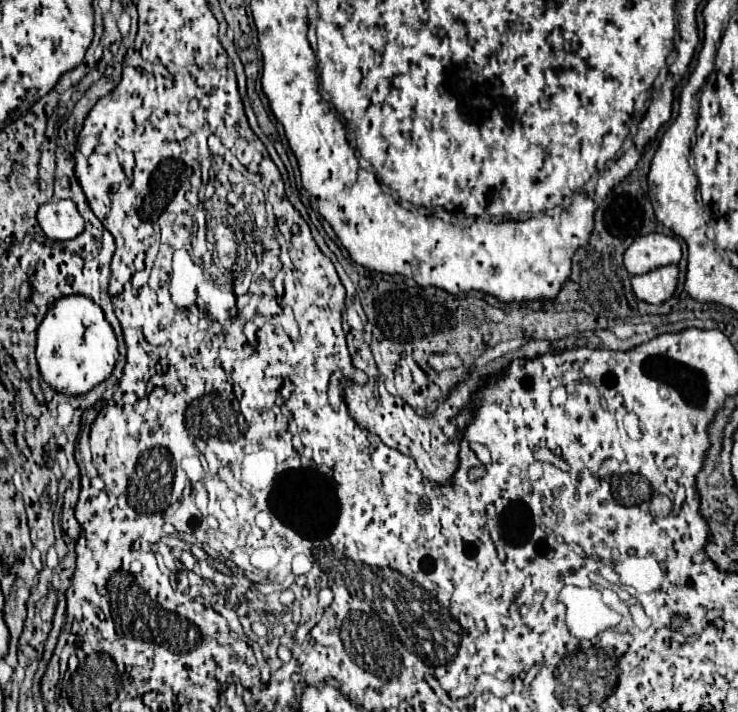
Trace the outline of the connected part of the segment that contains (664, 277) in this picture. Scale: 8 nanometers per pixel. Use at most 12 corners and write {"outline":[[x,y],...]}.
{"outline":[[677,265],[631,277],[641,301],[659,305],[675,293]]}

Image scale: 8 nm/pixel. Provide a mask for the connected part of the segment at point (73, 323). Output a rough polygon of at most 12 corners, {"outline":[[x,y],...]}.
{"outline":[[53,301],[37,329],[41,377],[87,393],[117,361],[103,309]]}

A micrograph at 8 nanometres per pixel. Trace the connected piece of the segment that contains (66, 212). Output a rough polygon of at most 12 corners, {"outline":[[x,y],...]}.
{"outline":[[69,199],[47,201],[37,221],[49,239],[69,241],[83,217]]}

